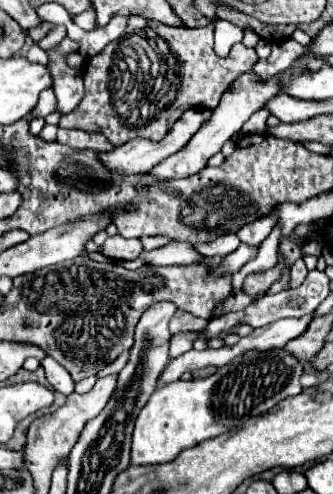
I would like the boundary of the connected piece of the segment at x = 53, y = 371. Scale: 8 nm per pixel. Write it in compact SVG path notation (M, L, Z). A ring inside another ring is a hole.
M46 356L42 360L42 368L46 370L46 378L52 384L52 388L64 396L74 392L74 380L70 378L70 374L66 372L66 368L62 368L58 362L54 362L54 358Z

